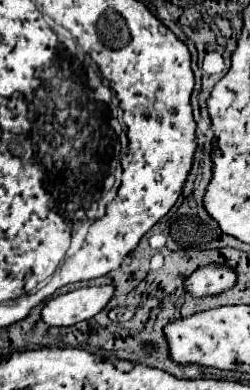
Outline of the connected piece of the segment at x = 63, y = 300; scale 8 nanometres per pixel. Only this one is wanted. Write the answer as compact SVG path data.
M99 285L81 287L71 293L57 295L43 307L43 321L55 327L69 327L79 321L91 319L109 303L113 293L113 285Z

